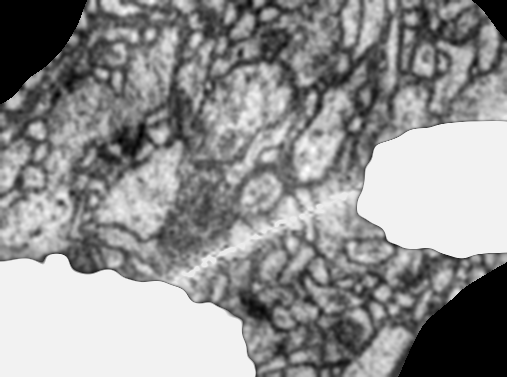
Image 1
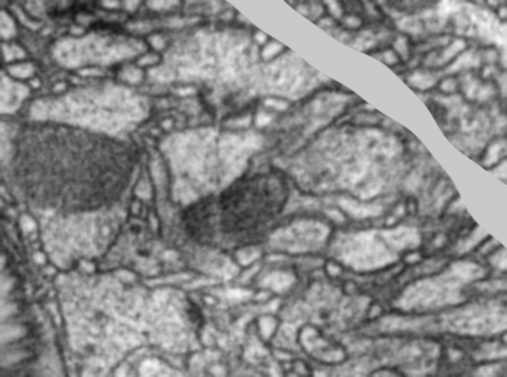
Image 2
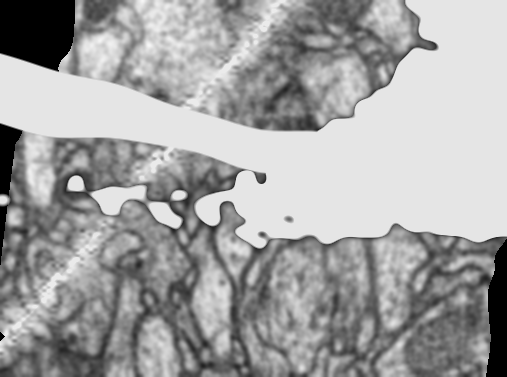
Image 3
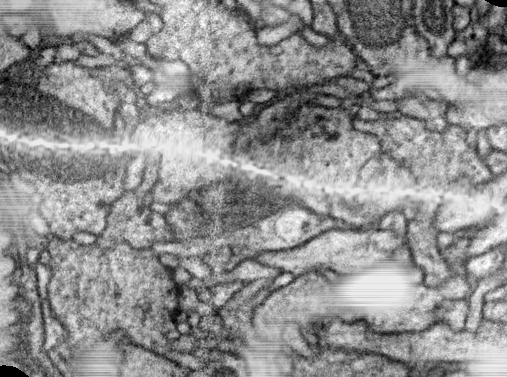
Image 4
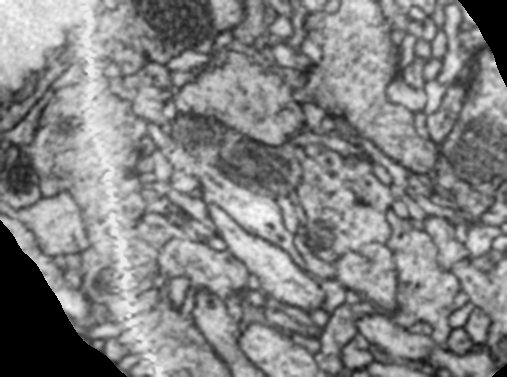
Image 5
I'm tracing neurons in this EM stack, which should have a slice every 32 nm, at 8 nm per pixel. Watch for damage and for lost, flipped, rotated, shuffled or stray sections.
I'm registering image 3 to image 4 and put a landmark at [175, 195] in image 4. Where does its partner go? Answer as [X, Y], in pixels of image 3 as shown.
[290, 66]

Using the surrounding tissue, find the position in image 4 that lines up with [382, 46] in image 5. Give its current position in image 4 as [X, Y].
[224, 17]

